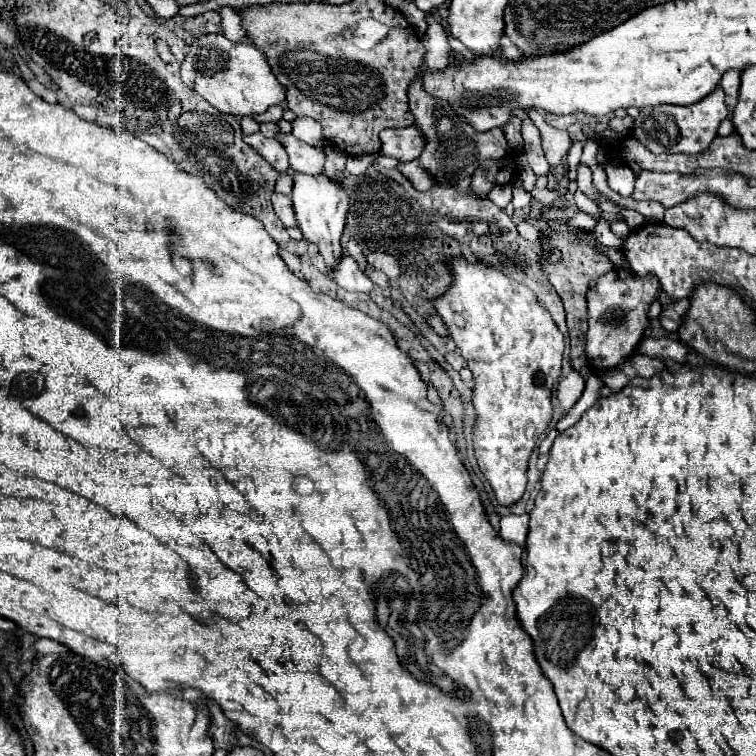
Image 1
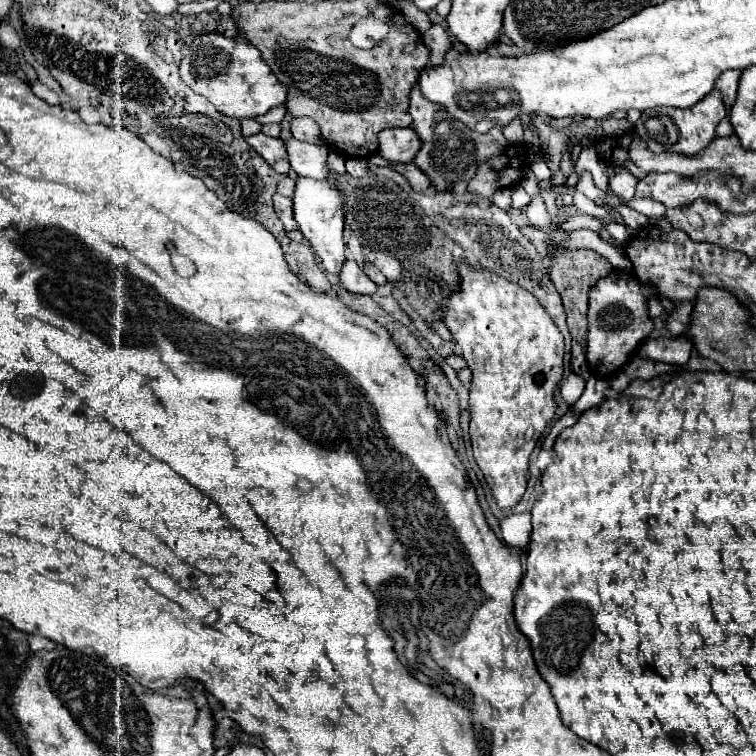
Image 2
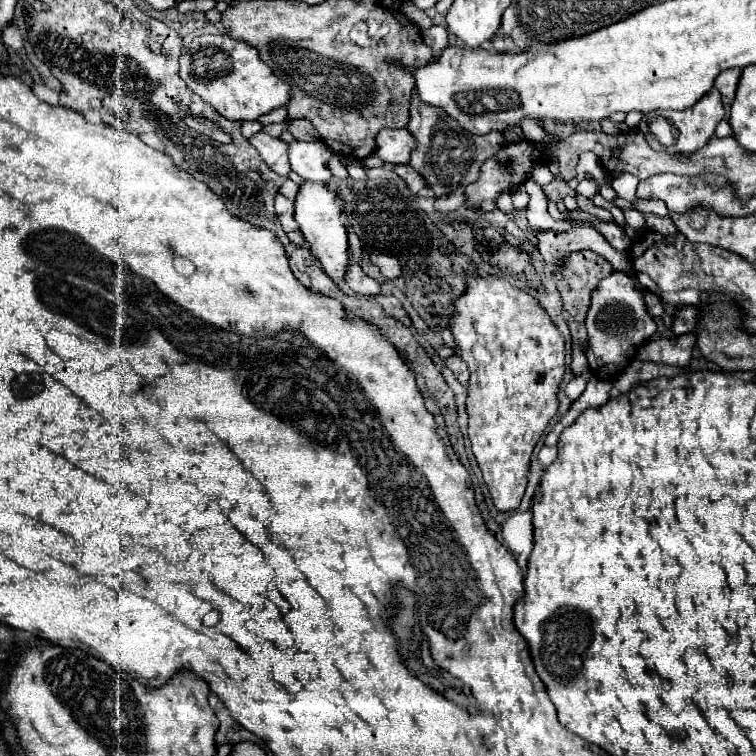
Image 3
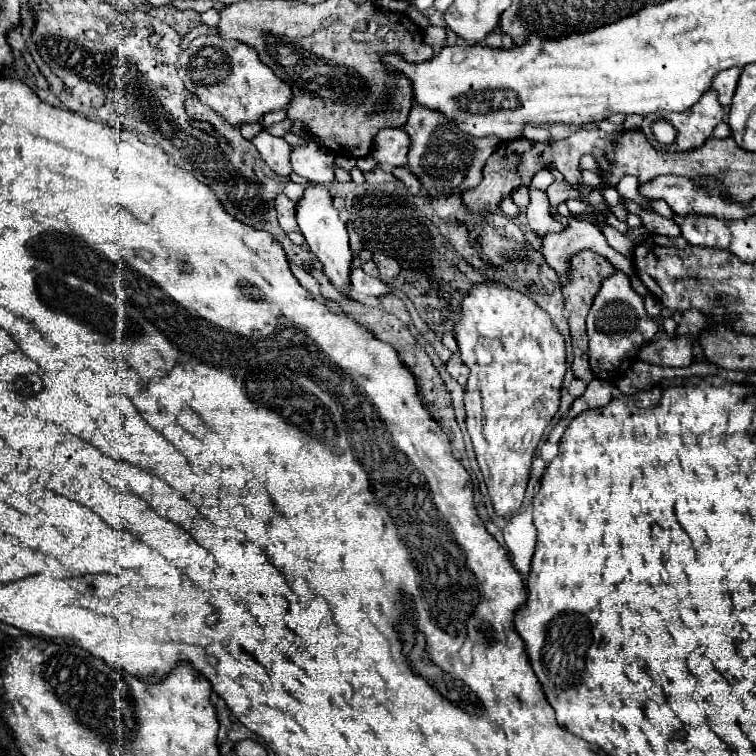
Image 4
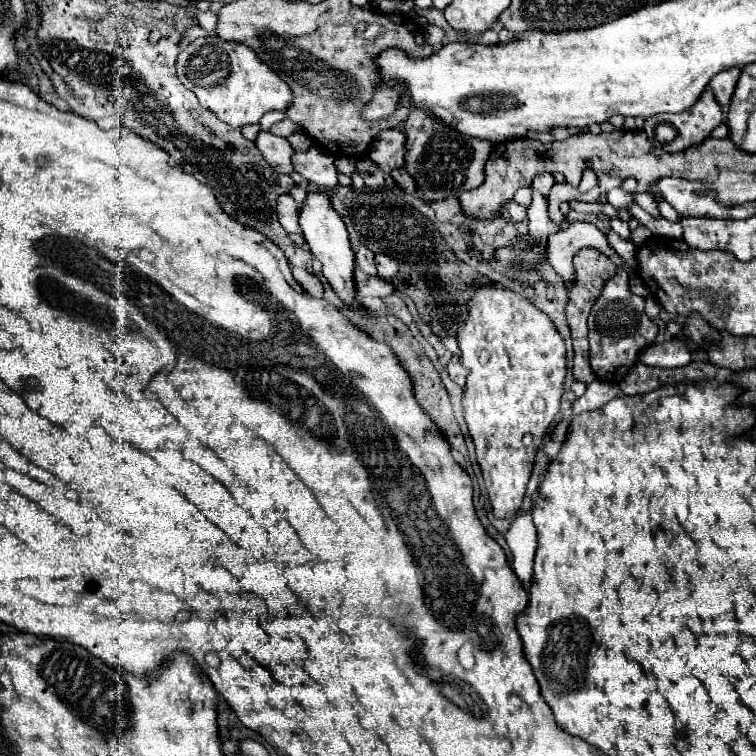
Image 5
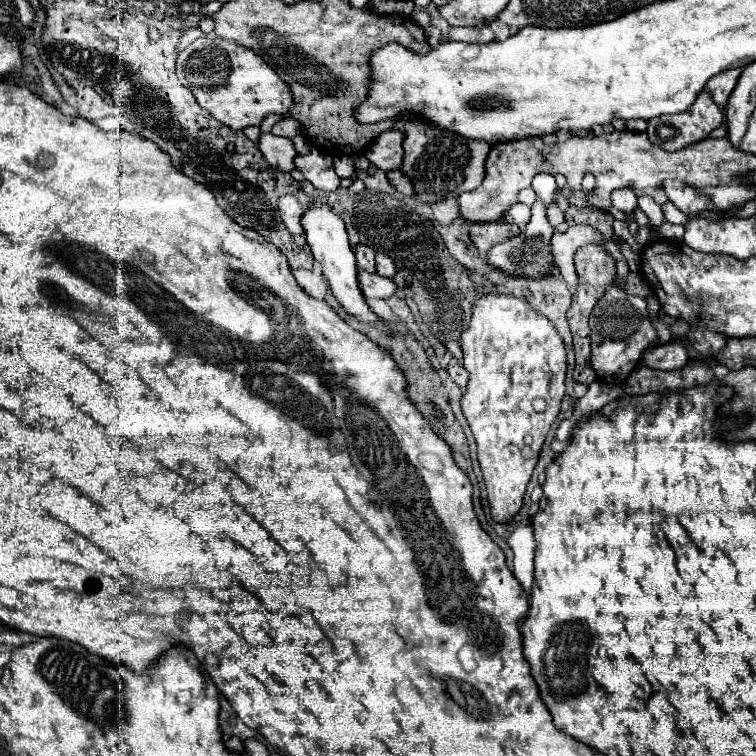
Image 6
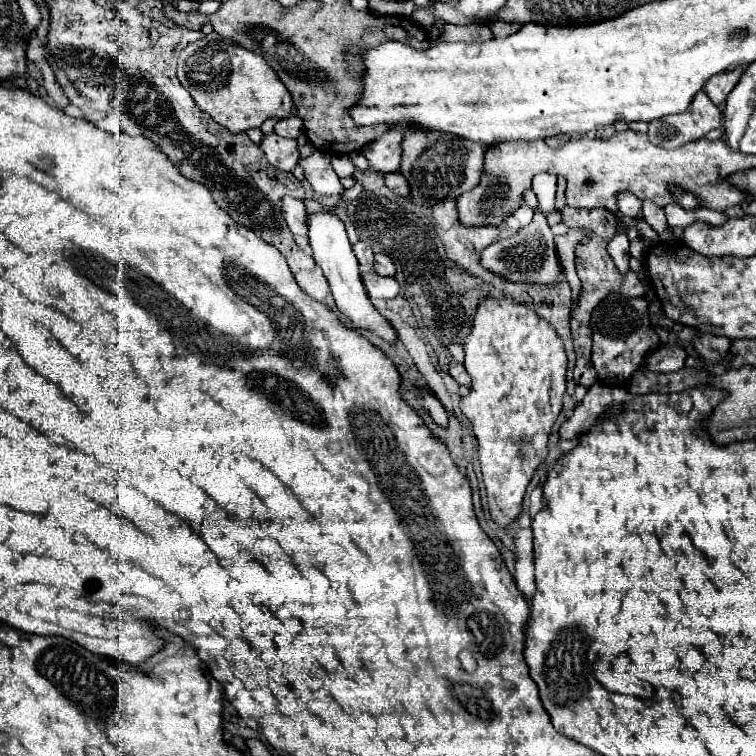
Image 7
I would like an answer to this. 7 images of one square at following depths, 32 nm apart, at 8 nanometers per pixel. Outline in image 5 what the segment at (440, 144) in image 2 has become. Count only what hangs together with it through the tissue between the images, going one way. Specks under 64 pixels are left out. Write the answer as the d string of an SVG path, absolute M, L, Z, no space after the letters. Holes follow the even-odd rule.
M414 108L404 122L406 132L406 172L414 178L418 194L426 202L460 196L464 190L474 190L484 182L484 164L492 152L492 142L462 136L460 132L444 126L428 112Z

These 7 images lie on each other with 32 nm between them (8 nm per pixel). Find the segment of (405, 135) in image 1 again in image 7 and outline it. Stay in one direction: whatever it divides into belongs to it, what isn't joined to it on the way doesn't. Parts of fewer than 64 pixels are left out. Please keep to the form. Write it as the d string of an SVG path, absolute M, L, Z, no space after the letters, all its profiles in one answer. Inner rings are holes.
M390 128L386 134L370 142L370 146L362 148L362 154L366 156L372 170L380 174L398 172L400 168L400 142L402 142L402 130Z

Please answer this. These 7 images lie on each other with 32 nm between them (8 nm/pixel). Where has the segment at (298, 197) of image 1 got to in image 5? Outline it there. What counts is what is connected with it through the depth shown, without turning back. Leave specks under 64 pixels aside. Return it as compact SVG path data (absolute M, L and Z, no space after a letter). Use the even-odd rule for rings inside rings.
M322 190L308 194L308 200L306 200L306 204L302 206L302 212L300 212L300 228L302 228L302 234L308 242L308 246L310 246L310 252L316 256L318 262L322 262L322 274L330 282L330 286L338 294L338 298L350 310L366 312L366 308L358 300L358 290L354 286L354 250L350 248L344 220L330 206L330 202L328 202L328 198Z

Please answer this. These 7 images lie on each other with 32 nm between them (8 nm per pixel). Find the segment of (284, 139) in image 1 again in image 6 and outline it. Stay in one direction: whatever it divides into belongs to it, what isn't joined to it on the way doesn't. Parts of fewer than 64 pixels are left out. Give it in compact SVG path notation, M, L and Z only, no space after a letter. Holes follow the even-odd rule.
M312 148L310 154L298 156L296 158L296 168L304 174L304 178L320 192L320 194L330 194L340 190L340 178L336 176L332 168L332 156Z

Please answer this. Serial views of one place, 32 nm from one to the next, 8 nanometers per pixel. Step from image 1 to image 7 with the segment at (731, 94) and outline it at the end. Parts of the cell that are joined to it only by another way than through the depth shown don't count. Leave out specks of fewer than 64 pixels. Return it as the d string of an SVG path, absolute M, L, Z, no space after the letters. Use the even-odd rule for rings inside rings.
M736 68L726 72L726 74L716 74L714 78L710 78L710 82L706 82L706 86L702 88L716 106L724 106L726 96L732 92L732 88L738 84L738 80L744 74L744 68Z

